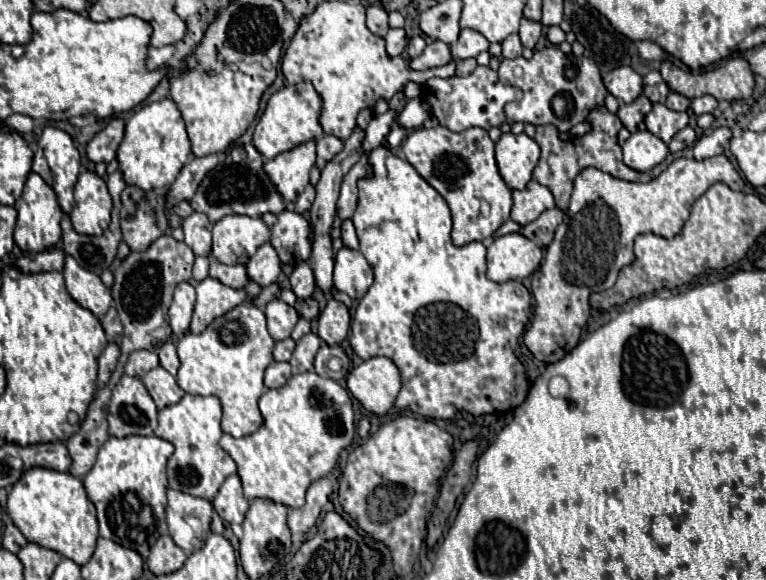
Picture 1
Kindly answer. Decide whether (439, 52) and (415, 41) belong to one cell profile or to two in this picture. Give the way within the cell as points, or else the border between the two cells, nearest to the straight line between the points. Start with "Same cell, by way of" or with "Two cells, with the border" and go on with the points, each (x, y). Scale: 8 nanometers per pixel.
Two cells, with the border (408, 59), (420, 56), (420, 54), (424, 51), (424, 48), (427, 46), (428, 40)

